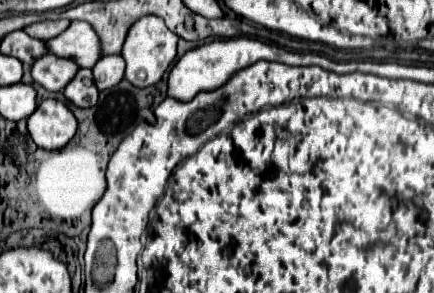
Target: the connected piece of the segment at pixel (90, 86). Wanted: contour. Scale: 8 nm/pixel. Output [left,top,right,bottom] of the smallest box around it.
[64,68,98,108]

